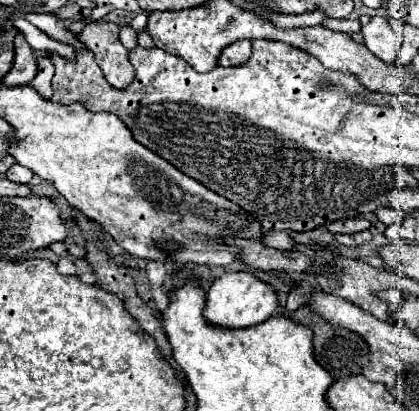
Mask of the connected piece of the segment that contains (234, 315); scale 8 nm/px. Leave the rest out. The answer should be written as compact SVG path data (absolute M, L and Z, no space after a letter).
M226 272L220 278L216 278L214 284L208 288L204 316L210 324L222 328L248 328L270 318L278 310L278 306L280 304L278 304L276 290L268 282L258 280L250 272Z

